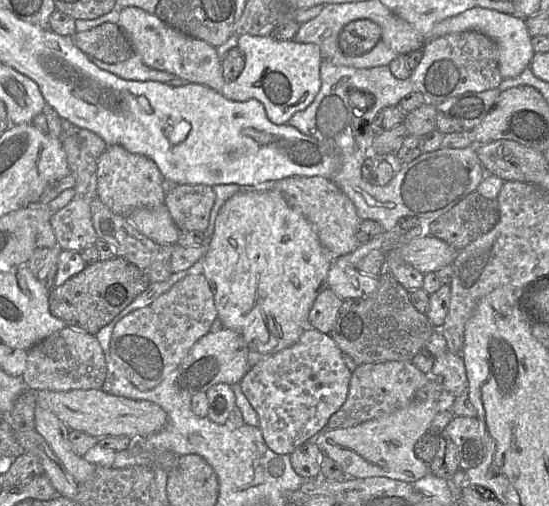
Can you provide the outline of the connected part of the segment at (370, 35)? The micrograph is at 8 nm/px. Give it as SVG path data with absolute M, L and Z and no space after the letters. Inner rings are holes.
M357 19L345 25L338 36L338 47L346 56L360 56L381 40L381 28L369 19Z

